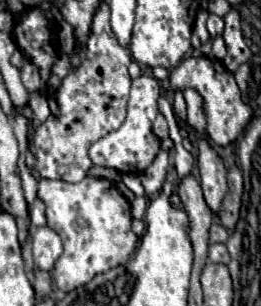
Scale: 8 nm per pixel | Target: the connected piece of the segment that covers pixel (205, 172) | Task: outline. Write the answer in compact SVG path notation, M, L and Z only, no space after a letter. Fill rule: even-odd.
M207 138L199 140L199 156L197 156L197 166L201 174L201 188L205 194L205 200L213 214L217 214L221 200L227 192L227 170L223 166L223 160L215 152L215 148L209 144Z

